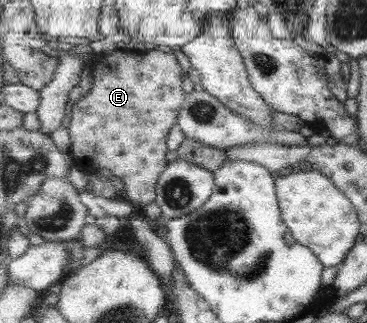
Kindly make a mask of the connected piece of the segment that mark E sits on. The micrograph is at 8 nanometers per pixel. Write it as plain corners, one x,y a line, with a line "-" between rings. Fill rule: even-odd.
114,48
109,53
93,53
87,59
94,80
91,91
76,103
67,127
71,139
69,152
85,171
103,168
120,177
126,187
124,197
141,208
156,201
159,178
169,163
167,135
178,124
179,112
187,97
183,91
183,69
174,54
159,49
138,53
135,50

